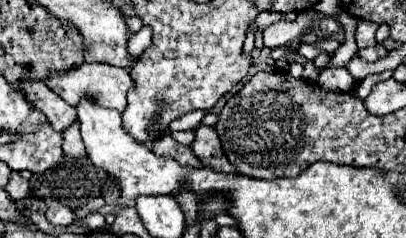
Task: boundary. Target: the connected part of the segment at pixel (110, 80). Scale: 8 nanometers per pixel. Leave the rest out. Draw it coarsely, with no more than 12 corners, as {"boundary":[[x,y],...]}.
{"boundary":[[87,64],[51,74],[47,86],[71,106],[91,94],[123,112],[135,88],[129,70]]}

